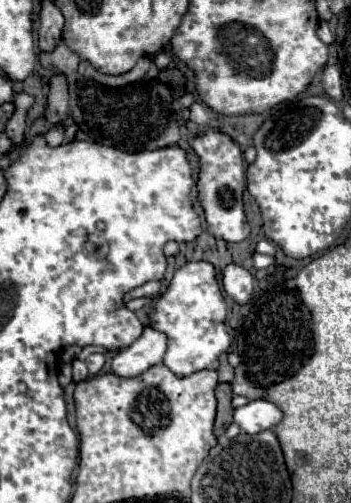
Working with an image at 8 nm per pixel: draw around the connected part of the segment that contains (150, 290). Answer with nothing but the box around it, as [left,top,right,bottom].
[123,281,161,301]

